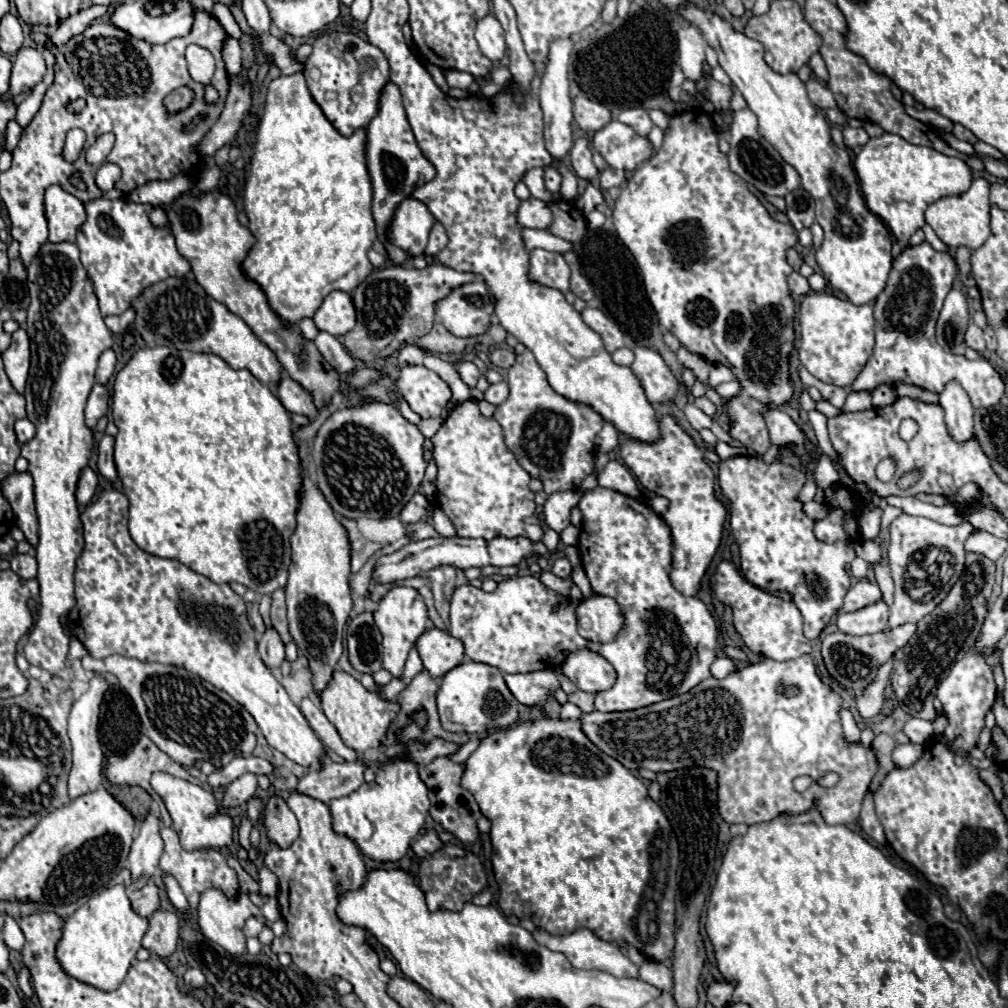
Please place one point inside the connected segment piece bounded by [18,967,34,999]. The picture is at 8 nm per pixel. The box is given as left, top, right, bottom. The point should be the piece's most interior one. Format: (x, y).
(23, 977)

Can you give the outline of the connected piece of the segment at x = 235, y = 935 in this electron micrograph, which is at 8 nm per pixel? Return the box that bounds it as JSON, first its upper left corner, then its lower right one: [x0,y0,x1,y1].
[198,889,260,957]

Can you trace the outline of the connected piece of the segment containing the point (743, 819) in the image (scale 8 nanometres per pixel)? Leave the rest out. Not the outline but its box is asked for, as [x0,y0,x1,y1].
[580,655,878,825]

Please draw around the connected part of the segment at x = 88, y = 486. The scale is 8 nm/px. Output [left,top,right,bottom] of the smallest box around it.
[76,467,98,505]

